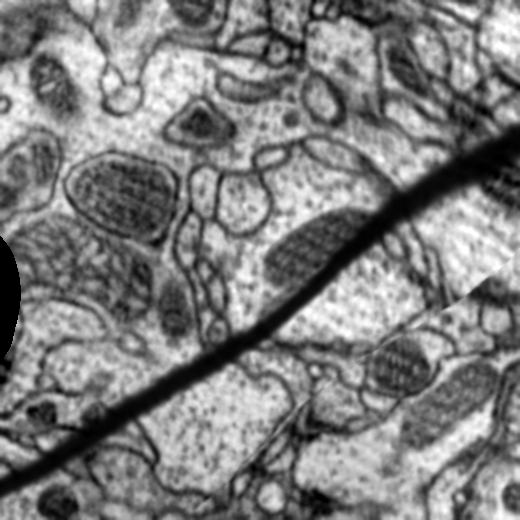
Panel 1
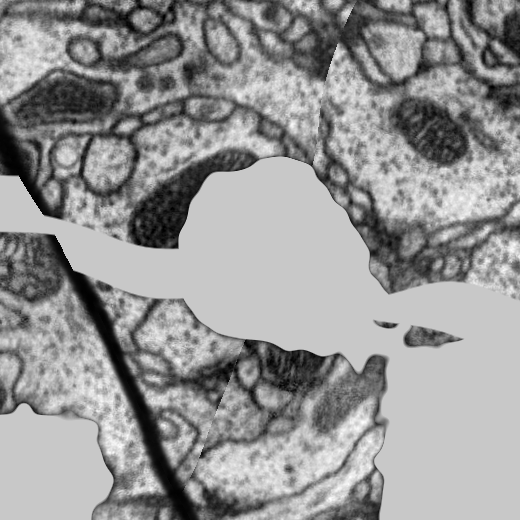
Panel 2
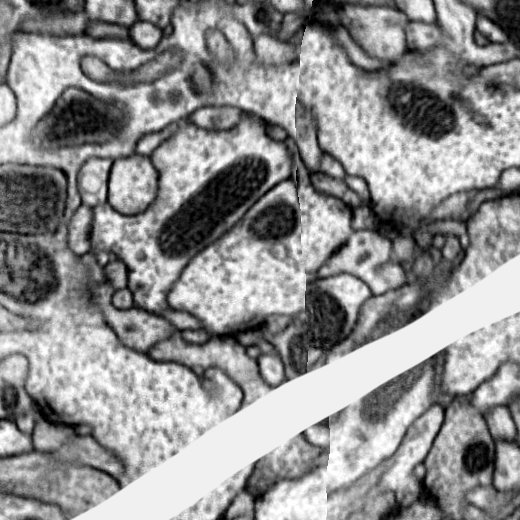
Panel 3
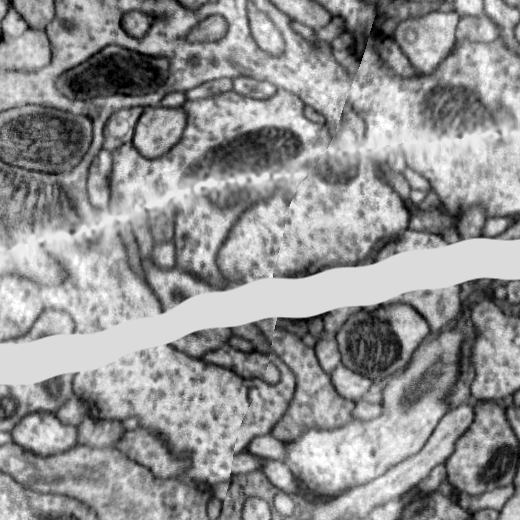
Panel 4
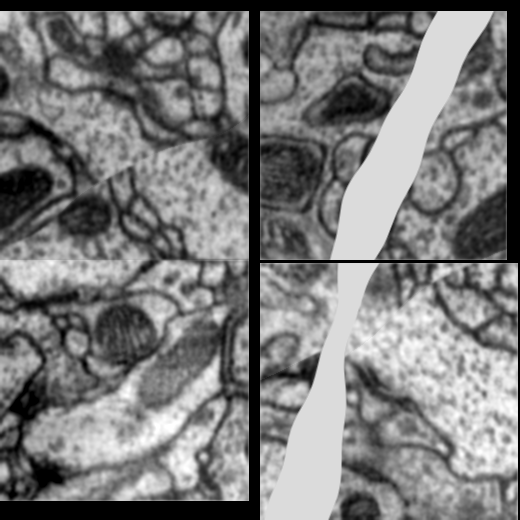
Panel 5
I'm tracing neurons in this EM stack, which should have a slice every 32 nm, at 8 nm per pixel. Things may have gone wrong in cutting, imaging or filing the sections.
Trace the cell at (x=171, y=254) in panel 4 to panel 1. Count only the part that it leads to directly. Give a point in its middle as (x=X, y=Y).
(x=219, y=334)

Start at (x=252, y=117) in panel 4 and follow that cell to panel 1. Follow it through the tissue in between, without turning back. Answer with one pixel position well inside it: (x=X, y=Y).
(x=322, y=219)

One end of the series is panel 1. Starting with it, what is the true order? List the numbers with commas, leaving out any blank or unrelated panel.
1, 5, 3, 2, 4

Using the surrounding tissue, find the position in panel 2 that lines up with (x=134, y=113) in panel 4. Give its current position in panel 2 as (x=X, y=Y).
(x=82, y=141)

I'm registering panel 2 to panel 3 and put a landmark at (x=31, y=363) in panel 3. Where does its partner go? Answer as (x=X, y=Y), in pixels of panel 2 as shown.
(x=23, y=363)

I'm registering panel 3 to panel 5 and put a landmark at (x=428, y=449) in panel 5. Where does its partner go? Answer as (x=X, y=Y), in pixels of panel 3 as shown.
(x=97, y=470)

